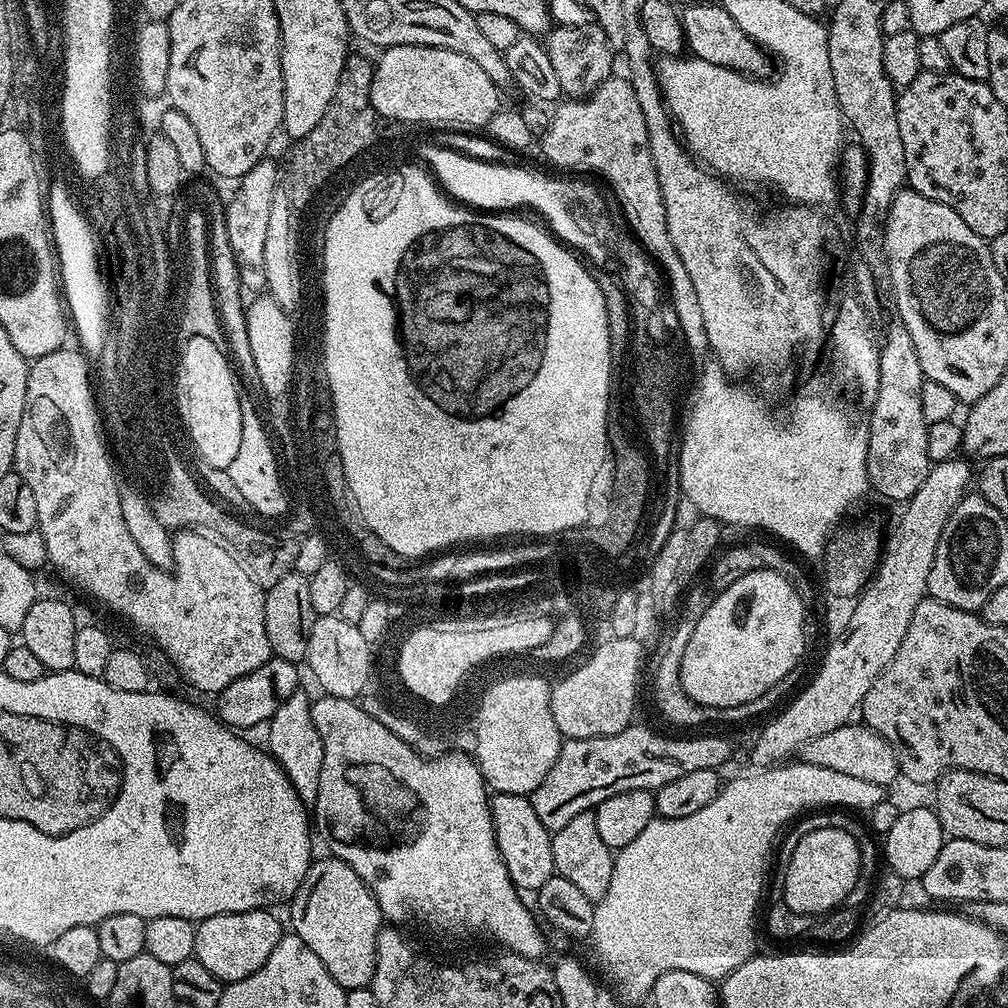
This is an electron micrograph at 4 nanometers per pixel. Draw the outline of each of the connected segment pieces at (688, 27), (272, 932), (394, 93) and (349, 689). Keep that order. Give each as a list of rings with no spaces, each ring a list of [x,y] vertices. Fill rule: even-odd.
[[[723,3],[692,4],[688,9],[680,12],[680,21],[687,51],[695,59],[702,62],[714,62],[714,66],[719,68],[743,72],[749,78],[764,78],[769,75],[769,57],[764,49],[746,35],[742,26],[738,26],[738,22],[734,22],[734,18],[730,18]]]
[[[275,911],[259,912],[219,912],[199,921],[198,931],[194,938],[195,959],[214,974],[225,985],[238,982],[250,974],[254,974],[270,958],[274,946],[278,946],[282,929]]]
[[[394,46],[383,49],[379,56],[380,61],[375,61],[372,70],[370,102],[377,117],[385,121],[402,118],[410,123],[451,126],[456,130],[483,129],[490,118],[501,111],[501,89],[496,88],[486,70],[482,70],[474,58],[466,58],[466,54],[430,46]]]
[[[338,614],[317,616],[314,626],[310,626],[306,665],[323,695],[356,700],[368,688],[372,676],[372,651],[373,645],[362,638],[359,624],[346,622]]]

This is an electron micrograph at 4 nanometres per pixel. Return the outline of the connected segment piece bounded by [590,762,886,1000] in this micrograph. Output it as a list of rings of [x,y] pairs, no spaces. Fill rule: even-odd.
[[[784,762],[779,766],[768,766],[763,769],[764,780],[755,780],[754,777],[748,776],[745,780],[732,780],[723,785],[722,790],[714,797],[702,810],[698,810],[696,814],[689,814],[682,818],[670,818],[669,820],[657,818],[650,822],[650,826],[646,826],[646,830],[642,830],[642,834],[638,834],[638,838],[634,838],[634,842],[630,842],[630,846],[619,849],[615,853],[614,874],[610,878],[610,890],[606,890],[606,898],[602,898],[596,904],[596,913],[594,914],[594,930],[590,937],[590,943],[596,947],[596,956],[600,959],[602,967],[608,971],[610,979],[616,983],[616,988],[620,991],[620,996],[624,1000],[640,1000],[649,995],[654,986],[654,982],[658,982],[658,978],[662,978],[662,974],[673,972],[674,970],[682,970],[690,974],[698,974],[705,976],[713,982],[723,981],[724,977],[729,976],[734,970],[738,970],[738,966],[742,966],[757,951],[756,948],[756,903],[762,900],[762,889],[766,884],[766,874],[764,878],[764,867],[768,864],[768,855],[773,855],[774,842],[772,839],[776,836],[776,831],[783,826],[787,820],[795,821],[801,814],[807,813],[809,810],[820,810],[825,806],[823,804],[832,804],[828,806],[839,806],[844,810],[852,810],[850,808],[864,808],[870,810],[874,806],[878,806],[880,800],[885,799],[886,792],[879,784],[871,784],[870,782],[862,782],[858,778],[850,778],[846,774],[838,774],[838,770],[830,770],[822,766],[814,766],[803,762]]]

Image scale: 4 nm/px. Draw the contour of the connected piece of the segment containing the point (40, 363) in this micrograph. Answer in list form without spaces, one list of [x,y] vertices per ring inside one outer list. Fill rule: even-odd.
[[[71,346],[59,348],[29,363],[28,381],[26,382],[26,406],[22,410],[22,422],[14,430],[16,441],[11,441],[10,444],[10,460],[14,465],[14,470],[18,474],[22,474],[22,478],[26,478],[26,483],[29,484],[31,492],[34,493],[34,499],[36,505],[38,505],[36,526],[38,536],[44,539],[44,552],[52,559],[53,566],[60,568],[62,575],[68,576],[70,583],[85,588],[102,607],[109,608],[116,616],[121,616],[130,627],[137,628],[146,639],[153,640],[168,655],[169,662],[180,671],[181,678],[190,687],[197,688],[200,692],[209,692],[209,694],[221,692],[223,688],[230,686],[230,682],[258,670],[258,666],[262,666],[267,660],[273,659],[270,638],[266,638],[265,589],[253,582],[250,574],[246,574],[238,566],[238,563],[232,557],[232,553],[223,543],[209,538],[200,530],[180,530],[172,536],[172,563],[170,568],[171,571],[176,571],[173,576],[170,574],[171,571],[154,567],[146,558],[146,554],[142,554],[142,550],[138,550],[138,542],[134,542],[134,538],[130,538],[130,530],[126,530],[126,518],[122,518],[118,479],[116,480],[115,474],[112,473],[113,457],[110,455],[110,448],[102,431],[101,414],[94,395],[94,380],[90,375],[90,368],[88,372],[90,361],[84,352],[73,348]]]

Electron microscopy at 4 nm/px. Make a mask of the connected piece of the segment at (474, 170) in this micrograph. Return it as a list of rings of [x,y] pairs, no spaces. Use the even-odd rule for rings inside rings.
[[[454,149],[450,152],[426,152],[427,159],[432,161],[436,172],[439,173],[441,189],[453,201],[464,206],[471,206],[476,210],[516,210],[520,208],[516,200],[528,200],[524,208],[532,210],[534,205],[540,204],[540,208],[544,208],[540,216],[548,221],[547,227],[565,245],[576,250],[581,247],[594,248],[589,239],[582,235],[581,230],[572,228],[572,224],[568,224],[568,212],[564,212],[564,208],[560,208],[560,200],[556,200],[556,196],[552,196],[552,188],[548,188],[548,184],[544,184],[544,180],[532,180],[532,176],[524,176],[524,166],[511,168],[508,164],[495,164],[495,162],[478,165],[461,159],[455,152]]]

